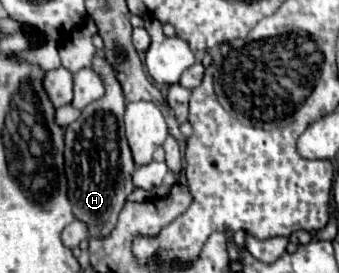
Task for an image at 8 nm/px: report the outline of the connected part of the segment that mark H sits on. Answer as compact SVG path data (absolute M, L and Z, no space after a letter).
M94 56L90 68L100 76L100 80L104 80L106 94L86 106L82 110L82 116L66 128L64 174L68 180L68 200L72 204L74 218L88 226L90 238L104 238L112 234L112 228L116 228L120 208L124 208L128 196L134 190L132 172L136 166L132 162L132 154L124 136L122 116L126 110L126 98L116 78L116 68L112 68L112 64L108 64L108 60L102 56Z

